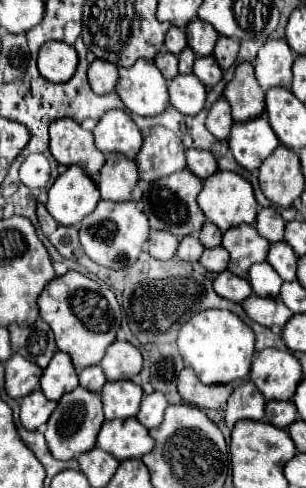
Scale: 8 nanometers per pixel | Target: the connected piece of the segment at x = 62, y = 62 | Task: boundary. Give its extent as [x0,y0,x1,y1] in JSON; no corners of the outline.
[37,41,77,83]

